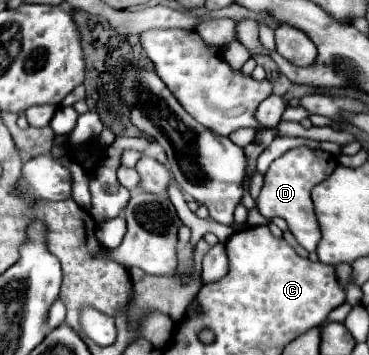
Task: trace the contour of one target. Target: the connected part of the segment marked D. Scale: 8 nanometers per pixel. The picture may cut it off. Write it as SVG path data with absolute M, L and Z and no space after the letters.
M294 147L294 149L286 151L282 157L278 157L268 167L268 171L264 175L264 185L262 185L262 191L260 191L258 199L256 199L258 211L268 219L282 217L288 223L288 227L290 227L292 235L296 237L296 241L306 251L314 251L316 243L320 241L320 229L316 225L316 215L314 215L310 191L312 191L314 185L318 185L320 181L330 177L336 167L338 167L336 155L326 153L322 149Z

